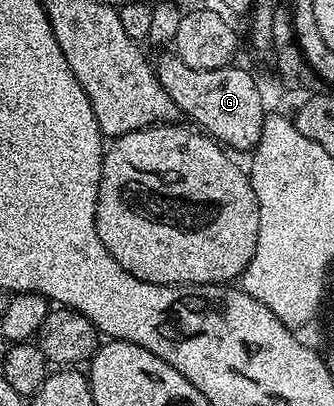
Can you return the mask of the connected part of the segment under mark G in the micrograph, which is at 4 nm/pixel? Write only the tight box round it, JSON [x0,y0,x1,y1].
[156,54,268,153]

